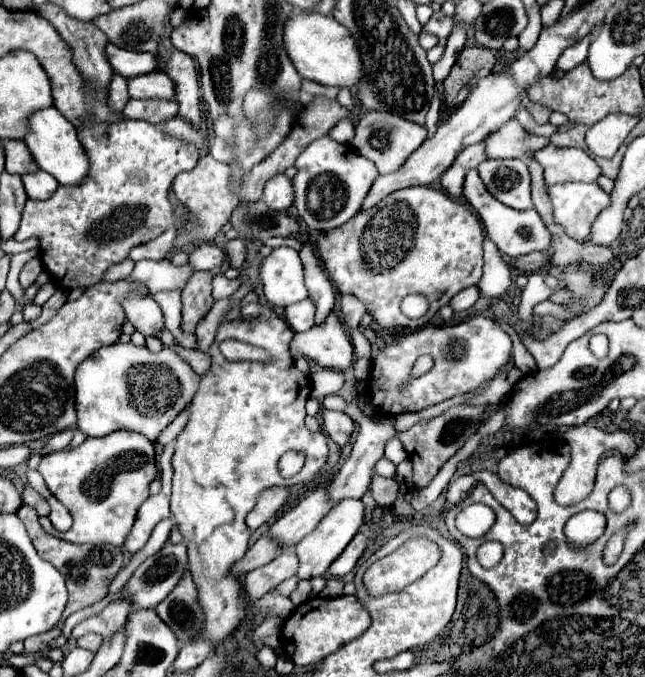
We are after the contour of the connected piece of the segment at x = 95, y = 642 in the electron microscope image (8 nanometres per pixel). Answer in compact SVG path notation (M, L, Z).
M88 633L88 635L80 637L80 639L76 641L76 645L82 647L82 649L90 649L90 651L96 653L98 647L102 645L102 639L100 639L100 635L96 635L96 633Z

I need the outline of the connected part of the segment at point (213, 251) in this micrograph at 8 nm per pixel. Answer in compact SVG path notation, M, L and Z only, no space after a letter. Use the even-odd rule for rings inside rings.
M200 245L198 249L194 249L190 253L190 263L196 271L218 271L222 269L226 261L226 255L224 255L224 249L216 247L216 245Z

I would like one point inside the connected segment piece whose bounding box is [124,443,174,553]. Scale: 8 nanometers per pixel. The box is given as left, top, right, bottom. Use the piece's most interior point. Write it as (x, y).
(153, 510)

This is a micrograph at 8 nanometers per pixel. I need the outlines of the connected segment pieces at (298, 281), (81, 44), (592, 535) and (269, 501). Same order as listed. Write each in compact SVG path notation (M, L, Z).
M274 249L270 257L264 259L260 269L260 279L264 285L264 295L274 307L288 307L296 301L308 297L302 273L302 261L294 249Z
M44 3L42 7L38 7L38 13L44 15L46 19L50 19L52 25L56 27L56 31L70 43L70 47L74 51L74 63L80 69L80 73L84 73L84 79L90 79L96 89L108 87L110 77L112 77L112 69L110 69L108 57L106 57L108 37L92 21L80 21L76 17L70 17L62 7L58 7L54 3Z
M580 511L566 523L566 537L572 545L584 547L596 541L606 529L606 519L598 511Z
M270 487L270 489L266 489L260 495L256 507L246 515L246 525L252 531L258 529L260 525L264 525L270 517L276 515L276 511L288 501L288 497L290 497L290 491L286 487Z

